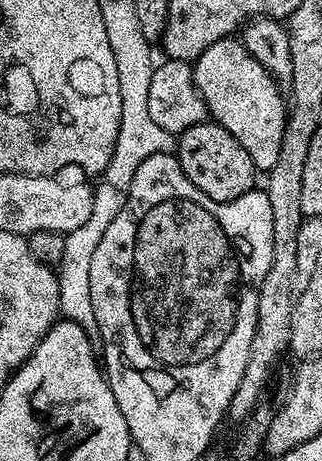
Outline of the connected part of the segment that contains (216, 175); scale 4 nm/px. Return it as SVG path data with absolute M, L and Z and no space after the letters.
M211 120L194 124L194 128L179 135L174 153L179 158L180 167L186 172L188 179L198 188L202 188L202 192L206 192L210 200L234 200L247 190L253 189L255 182L252 181L258 177L256 165L250 160L250 152L246 152L246 148L234 136L230 136L226 128Z

